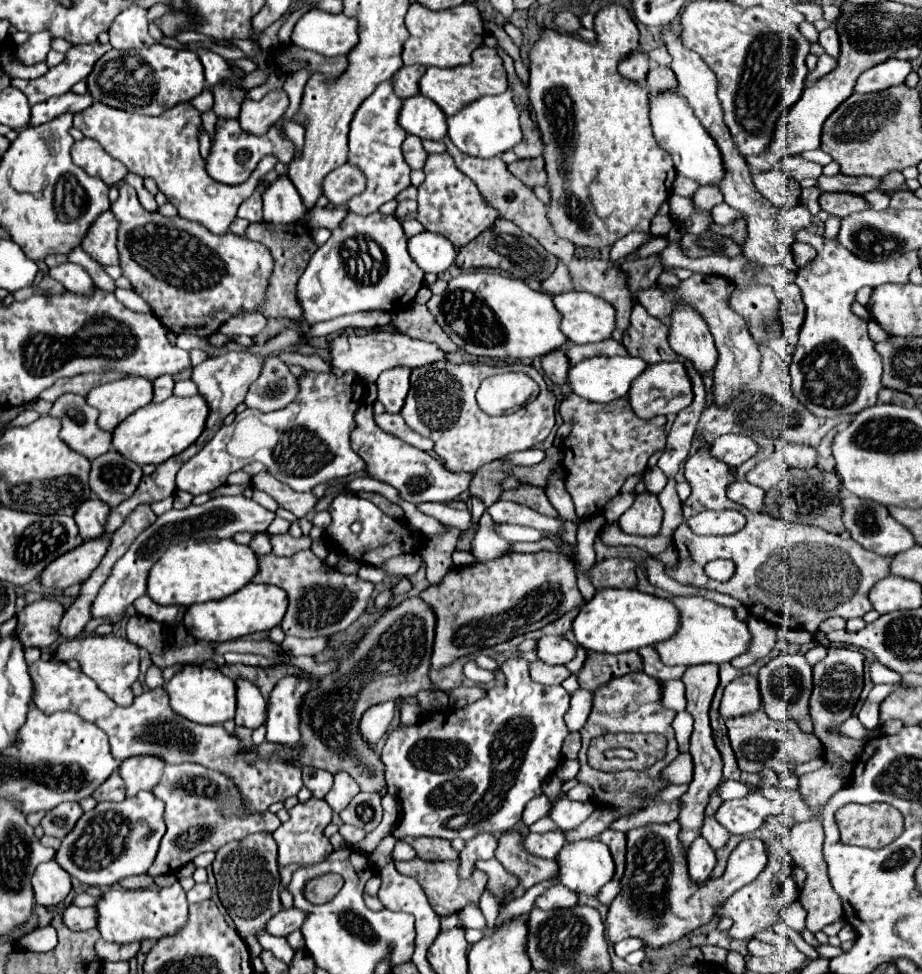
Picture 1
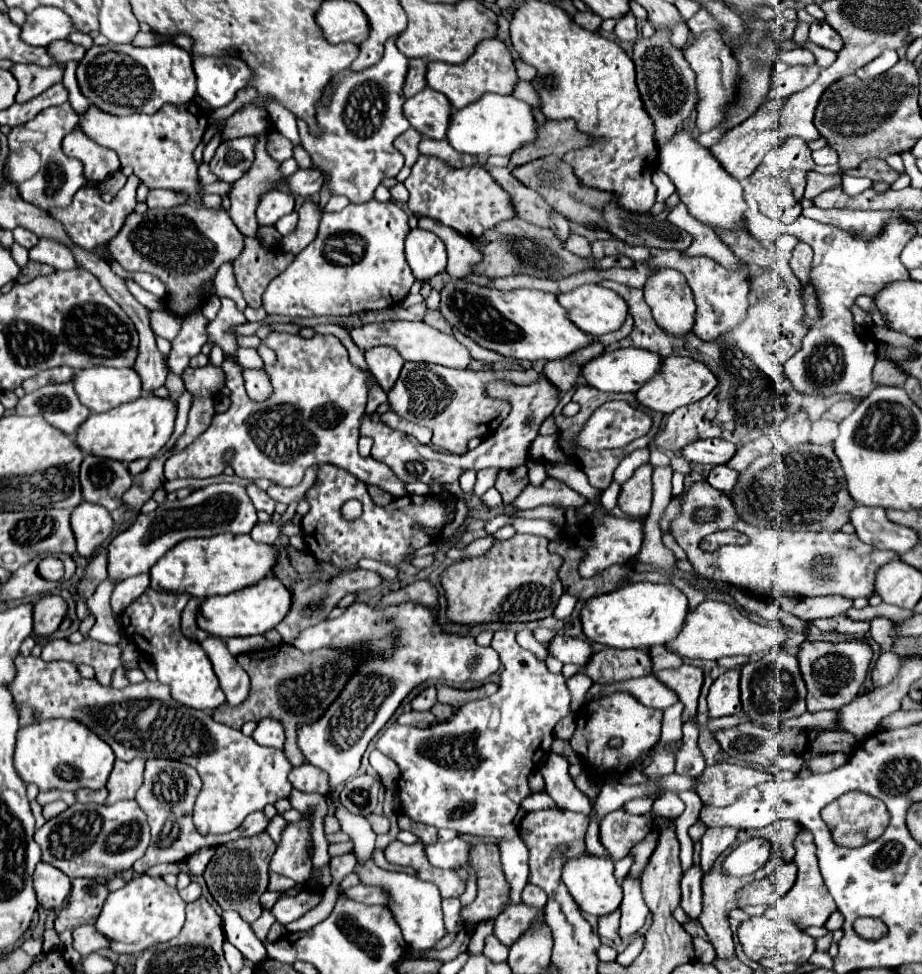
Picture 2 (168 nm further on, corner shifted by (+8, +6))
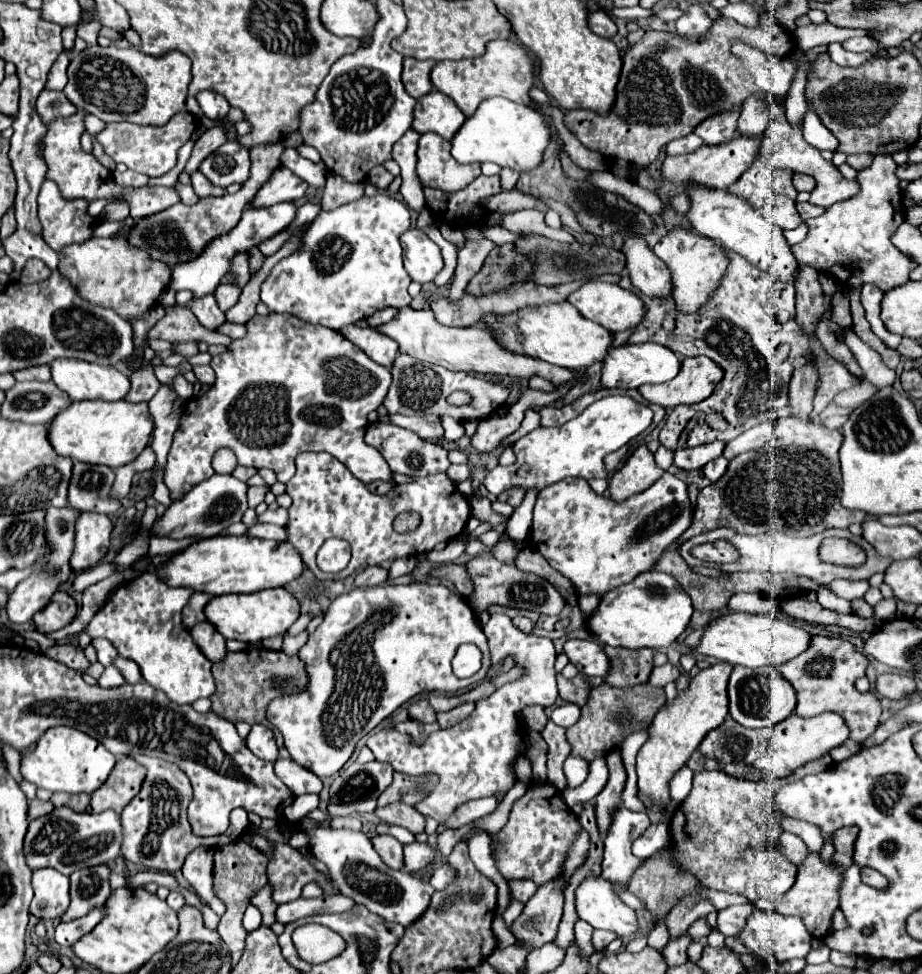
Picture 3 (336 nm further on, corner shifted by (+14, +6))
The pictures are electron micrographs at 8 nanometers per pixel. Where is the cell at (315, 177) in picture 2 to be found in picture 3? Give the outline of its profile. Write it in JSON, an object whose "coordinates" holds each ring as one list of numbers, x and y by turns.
{"coordinates":[[278,166,272,178,258,190,250,206,266,208,266,206,274,206,280,202,294,202,302,198,306,190,308,190,308,182,304,182,300,176,296,176,286,166]]}

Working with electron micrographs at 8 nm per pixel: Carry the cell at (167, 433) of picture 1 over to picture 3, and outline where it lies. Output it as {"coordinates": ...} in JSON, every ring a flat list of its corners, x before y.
{"coordinates":[[82,400,72,402,68,408,58,412,48,424,48,440,56,454,70,456,72,460,86,464,102,464,120,468,130,464,148,444,154,420,150,418,148,404,132,404,126,400]]}

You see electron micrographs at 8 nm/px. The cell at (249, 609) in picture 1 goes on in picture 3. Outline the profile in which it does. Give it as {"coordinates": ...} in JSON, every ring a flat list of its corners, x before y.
{"coordinates":[[262,590,254,594,230,594,214,596,206,606,206,618,214,622,218,632,228,640,242,640,248,644,258,644,264,638,284,634,300,616,300,602,286,590]]}

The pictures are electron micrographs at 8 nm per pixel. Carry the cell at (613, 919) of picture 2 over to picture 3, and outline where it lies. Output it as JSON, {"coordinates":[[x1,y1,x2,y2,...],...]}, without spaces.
{"coordinates":[[594,930,592,934,592,946,594,946,594,952,604,952,604,948,614,940,616,936,606,932,606,930]]}

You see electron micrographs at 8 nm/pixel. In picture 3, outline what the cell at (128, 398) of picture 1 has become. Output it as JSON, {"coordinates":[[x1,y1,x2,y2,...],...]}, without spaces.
{"coordinates":[[56,358,50,370,52,380,72,400,122,400,130,390,128,376,110,366,76,358]]}

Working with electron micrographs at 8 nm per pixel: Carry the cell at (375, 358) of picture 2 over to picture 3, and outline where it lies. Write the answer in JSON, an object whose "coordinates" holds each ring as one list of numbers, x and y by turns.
{"coordinates":[[356,324,342,326,340,332,350,342,354,342,360,350,364,350,370,358,374,358,374,362,382,362,382,366,386,366,386,368,392,366,392,362,398,354,398,344,392,338,388,338,386,334,380,334,372,326,362,328]]}

